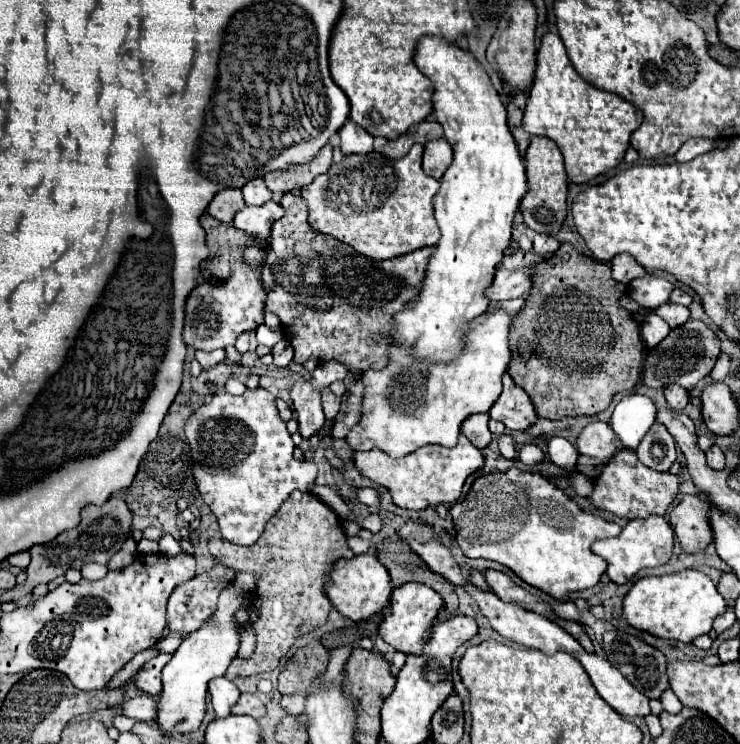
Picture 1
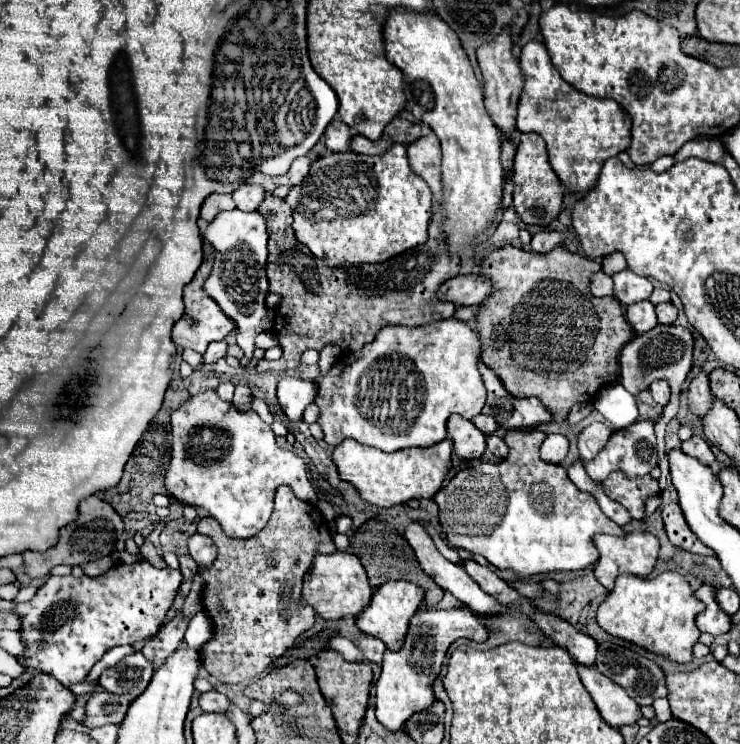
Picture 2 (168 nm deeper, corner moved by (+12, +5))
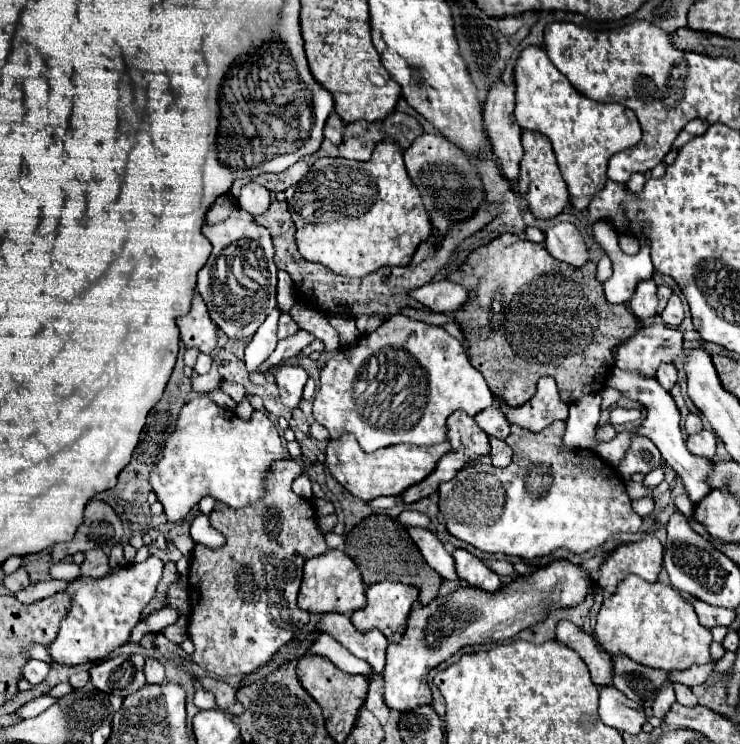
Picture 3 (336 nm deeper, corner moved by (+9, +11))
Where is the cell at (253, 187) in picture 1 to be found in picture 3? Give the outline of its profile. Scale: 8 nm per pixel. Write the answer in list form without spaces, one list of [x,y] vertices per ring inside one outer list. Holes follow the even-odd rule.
[[[249,182],[249,184],[245,184],[245,186],[241,188],[241,194],[239,194],[239,198],[237,198],[237,204],[239,204],[239,208],[251,212],[253,216],[259,216],[259,214],[263,214],[263,212],[269,208],[269,204],[271,204],[269,190],[263,188],[263,186],[257,184],[257,182]]]

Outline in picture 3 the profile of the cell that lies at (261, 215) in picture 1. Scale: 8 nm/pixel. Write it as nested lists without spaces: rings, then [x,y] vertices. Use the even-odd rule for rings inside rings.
[[[235,208],[223,222],[205,224],[203,234],[213,244],[213,252],[199,272],[197,292],[203,296],[215,324],[229,338],[251,338],[277,306],[277,266],[273,262],[271,234],[265,226],[255,224],[253,214],[243,208]]]

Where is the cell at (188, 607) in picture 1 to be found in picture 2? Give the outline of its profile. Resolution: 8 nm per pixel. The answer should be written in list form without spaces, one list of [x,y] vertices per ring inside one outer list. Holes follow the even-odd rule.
[[[180,614],[178,618],[174,618],[166,626],[162,626],[162,630],[158,630],[156,636],[146,640],[142,654],[148,658],[148,662],[152,662],[154,670],[160,668],[164,664],[164,658],[168,658],[168,654],[172,654],[180,646],[186,626],[188,626],[186,618]]]

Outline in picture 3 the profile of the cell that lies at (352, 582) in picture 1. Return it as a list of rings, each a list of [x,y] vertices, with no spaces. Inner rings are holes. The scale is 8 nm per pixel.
[[[327,550],[321,556],[315,556],[305,562],[303,582],[299,592],[299,606],[313,614],[341,612],[351,614],[367,604],[365,600],[365,584],[355,562],[341,550]]]

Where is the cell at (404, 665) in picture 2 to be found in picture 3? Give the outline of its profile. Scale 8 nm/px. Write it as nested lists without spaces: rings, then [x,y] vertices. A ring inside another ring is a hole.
[[[555,560],[553,564],[535,570],[531,576],[521,576],[515,584],[497,592],[485,592],[481,588],[461,586],[447,598],[435,598],[427,606],[413,608],[409,614],[407,630],[399,644],[389,644],[385,678],[385,704],[397,712],[413,710],[431,704],[431,688],[423,684],[429,670],[439,666],[459,648],[469,644],[487,644],[515,636],[517,632],[545,620],[553,608],[565,608],[579,604],[593,576],[581,566],[573,566],[567,560]]]

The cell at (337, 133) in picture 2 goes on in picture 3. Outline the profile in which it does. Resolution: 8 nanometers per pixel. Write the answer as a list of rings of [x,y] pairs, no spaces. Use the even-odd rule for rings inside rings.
[[[333,112],[325,124],[325,138],[331,140],[335,146],[339,146],[343,142],[343,128],[345,128],[345,122]]]

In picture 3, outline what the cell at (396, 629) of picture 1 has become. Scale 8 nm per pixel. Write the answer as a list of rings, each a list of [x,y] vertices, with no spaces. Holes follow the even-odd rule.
[[[377,582],[377,584],[371,584],[367,588],[367,606],[363,610],[355,610],[351,620],[355,626],[361,628],[361,632],[367,632],[367,630],[381,630],[389,642],[399,642],[405,628],[407,628],[407,618],[409,618],[409,612],[411,612],[411,606],[413,602],[417,600],[419,596],[419,588],[415,586],[409,586],[409,584],[401,584],[401,582]]]

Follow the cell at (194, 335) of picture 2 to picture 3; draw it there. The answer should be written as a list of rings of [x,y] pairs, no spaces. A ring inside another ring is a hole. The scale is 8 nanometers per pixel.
[[[199,292],[193,294],[193,302],[191,302],[189,314],[177,318],[177,326],[179,326],[179,332],[181,332],[181,342],[187,348],[195,346],[195,348],[199,348],[205,354],[211,354],[215,350],[219,328],[211,320],[207,304],[199,296]]]

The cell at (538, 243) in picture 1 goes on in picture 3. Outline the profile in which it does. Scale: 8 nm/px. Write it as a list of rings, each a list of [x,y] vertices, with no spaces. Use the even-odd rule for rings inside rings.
[[[559,222],[545,232],[545,248],[549,254],[571,266],[581,266],[589,260],[583,236],[571,222]]]

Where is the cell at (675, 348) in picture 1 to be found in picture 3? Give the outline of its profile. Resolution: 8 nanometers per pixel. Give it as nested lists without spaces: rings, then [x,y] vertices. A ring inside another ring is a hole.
[[[665,324],[643,326],[615,352],[615,366],[647,376],[647,362],[677,362],[683,358],[683,332]]]

